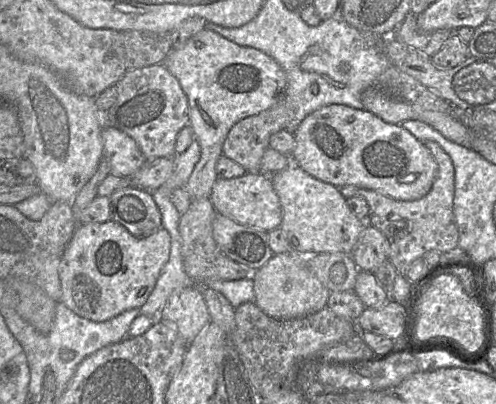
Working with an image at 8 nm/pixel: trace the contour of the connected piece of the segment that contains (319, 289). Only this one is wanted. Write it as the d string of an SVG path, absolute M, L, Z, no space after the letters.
M293 253L273 255L259 270L252 272L256 305L269 317L293 320L316 313L327 306L330 291L307 268L303 257Z

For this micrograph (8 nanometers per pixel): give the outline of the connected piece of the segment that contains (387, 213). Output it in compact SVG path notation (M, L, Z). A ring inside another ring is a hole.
M436 142L422 143L431 152L438 171L431 190L421 199L402 201L357 186L337 187L345 199L362 197L367 201L369 223L385 236L389 244L389 261L404 277L409 266L428 251L436 250L444 253L456 248L459 241L459 231L453 213L454 167L452 161Z

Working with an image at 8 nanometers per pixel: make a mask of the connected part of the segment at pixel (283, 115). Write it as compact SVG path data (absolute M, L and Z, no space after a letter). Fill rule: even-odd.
M282 94L275 104L257 115L246 117L238 121L229 131L222 147L222 155L233 160L247 173L261 173L261 160L265 150L269 147L270 137L285 130L294 118L294 102Z

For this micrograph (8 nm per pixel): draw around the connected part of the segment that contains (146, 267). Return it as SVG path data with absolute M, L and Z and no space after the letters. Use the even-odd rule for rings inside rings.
M112 220L78 225L59 265L60 302L93 322L105 322L127 310L140 309L169 259L170 244L170 235L163 228L149 237L137 238Z

